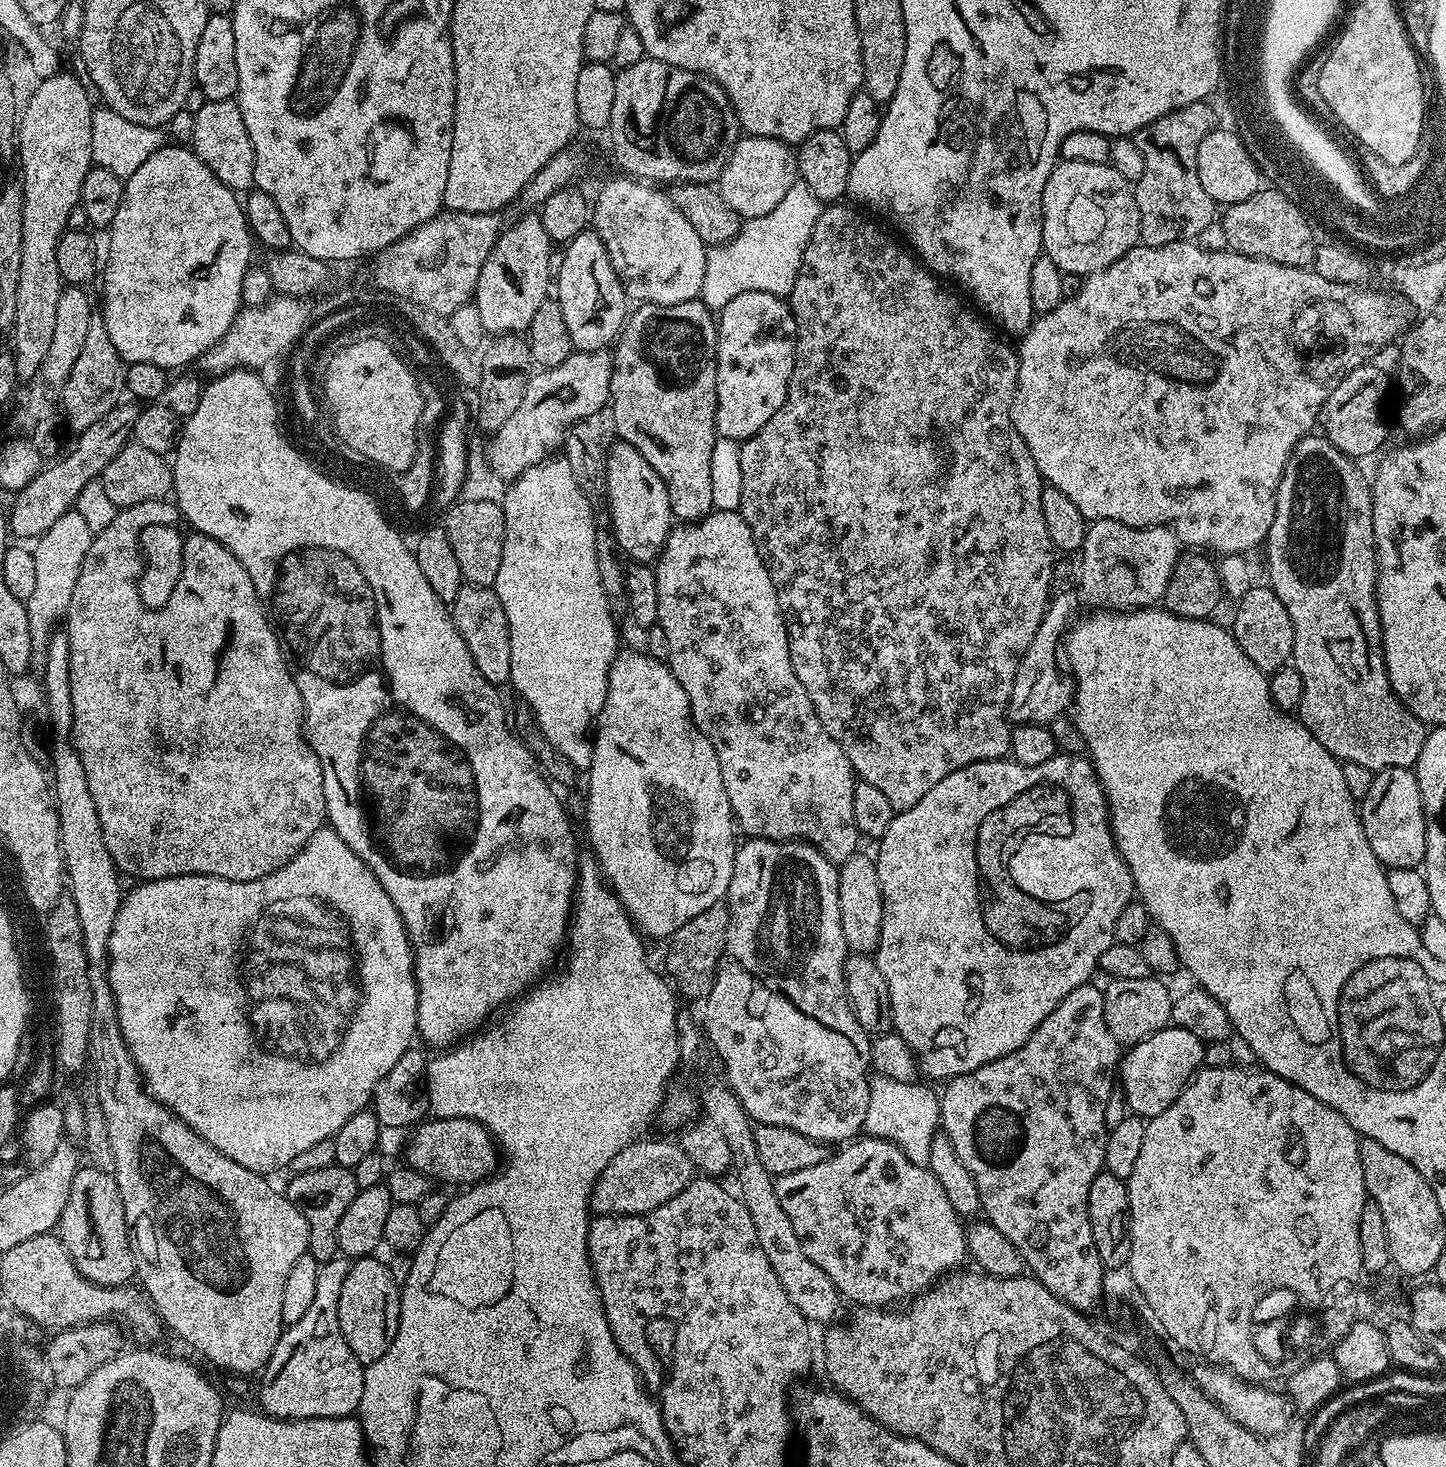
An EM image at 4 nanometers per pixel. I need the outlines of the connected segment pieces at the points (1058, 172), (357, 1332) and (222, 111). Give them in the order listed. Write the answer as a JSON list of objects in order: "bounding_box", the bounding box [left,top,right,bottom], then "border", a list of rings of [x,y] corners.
[{"bounding_box":[1042,160,1140,276],"border":[[[1060,160],[1046,182],[1042,214],[1043,251],[1063,273],[1093,276],[1140,244],[1140,215],[1133,185],[1109,163]]]},{"bounding_box":[338,1255,401,1366],"border":[[[375,1255],[353,1259],[338,1294],[338,1326],[342,1326],[346,1346],[350,1346],[354,1358],[365,1366],[378,1362],[390,1350],[400,1321],[401,1285],[394,1282],[387,1263],[376,1259]]]},{"bounding_box":[191,99,254,194],"border":[[[235,99],[204,100],[200,109],[194,112],[194,134],[191,149],[205,166],[212,171],[214,178],[222,182],[230,191],[244,194],[254,185],[254,146],[250,142],[250,134],[246,134],[246,122],[242,122],[242,110]]]}]

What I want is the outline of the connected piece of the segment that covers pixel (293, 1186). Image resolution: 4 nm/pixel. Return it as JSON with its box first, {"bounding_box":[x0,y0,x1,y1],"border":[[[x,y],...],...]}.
{"bounding_box":[286,1163,358,1265],"border":[[[338,1163],[326,1166],[322,1170],[298,1172],[286,1187],[286,1195],[292,1205],[306,1218],[308,1227],[307,1255],[316,1259],[319,1265],[337,1259],[338,1256],[338,1222],[342,1222],[342,1214],[346,1214],[346,1206],[354,1202],[358,1191],[353,1169],[344,1168]]]}

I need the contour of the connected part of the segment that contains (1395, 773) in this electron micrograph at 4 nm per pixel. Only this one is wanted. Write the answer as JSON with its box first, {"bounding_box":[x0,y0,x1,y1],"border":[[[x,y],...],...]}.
{"bounding_box":[1359,768,1426,869],"border":[[[1387,768],[1373,775],[1370,791],[1366,798],[1359,801],[1362,830],[1366,830],[1366,842],[1370,842],[1370,850],[1380,859],[1385,869],[1420,868],[1426,854],[1426,818],[1422,806],[1422,794],[1418,790],[1418,778],[1412,768]]]}

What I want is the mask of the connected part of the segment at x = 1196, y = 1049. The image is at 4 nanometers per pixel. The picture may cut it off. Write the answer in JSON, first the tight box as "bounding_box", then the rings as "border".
{"bounding_box":[1118,1026,1205,1118],"border":[[[1169,1026],[1150,1038],[1131,1045],[1123,1053],[1118,1069],[1118,1084],[1133,1116],[1151,1118],[1162,1114],[1182,1094],[1182,1090],[1203,1065],[1205,1043],[1190,1030]]]}

